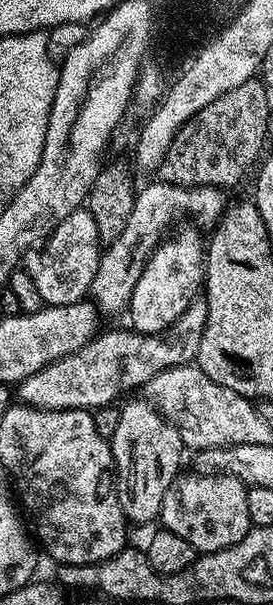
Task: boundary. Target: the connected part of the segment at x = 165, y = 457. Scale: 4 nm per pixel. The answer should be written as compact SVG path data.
M148 401L124 403L121 406L119 424L115 427L115 436L111 439L116 489L125 486L125 474L133 474L133 466L173 466L178 475L183 470L181 453L186 449L181 433L172 422L157 411L156 406Z

